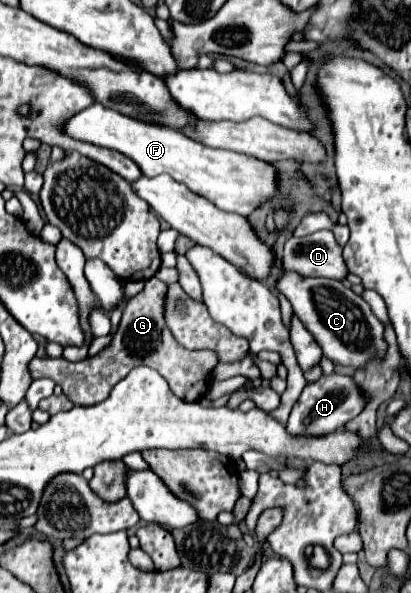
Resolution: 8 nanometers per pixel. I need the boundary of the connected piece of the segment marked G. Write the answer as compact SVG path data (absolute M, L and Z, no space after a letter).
M152 277L144 281L144 289L132 297L122 313L118 329L112 333L112 341L106 349L102 349L98 355L88 357L80 363L68 363L66 359L50 359L50 357L34 357L28 363L28 371L32 379L50 377L54 383L58 383L64 391L64 395L74 405L96 405L108 397L108 391L124 379L134 367L146 365L156 369L168 383L170 389L186 403L196 403L204 397L204 393L210 387L212 371L218 365L218 355L214 351L202 349L202 351L190 351L184 349L168 331L164 321L164 299L166 299L168 285L162 283L158 277Z

